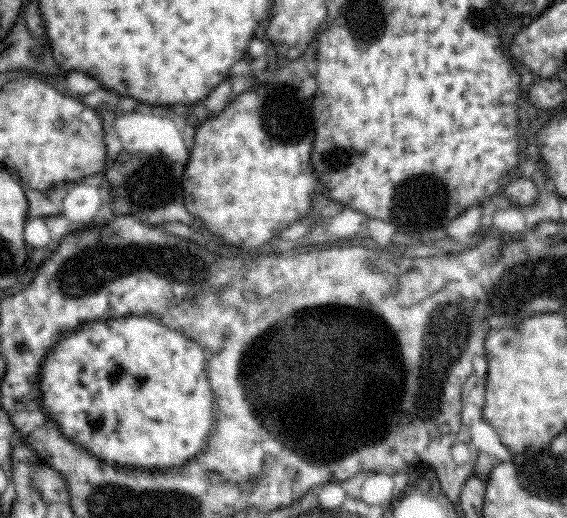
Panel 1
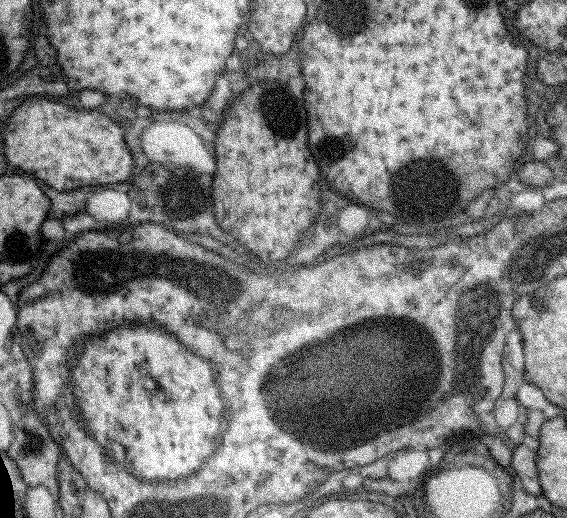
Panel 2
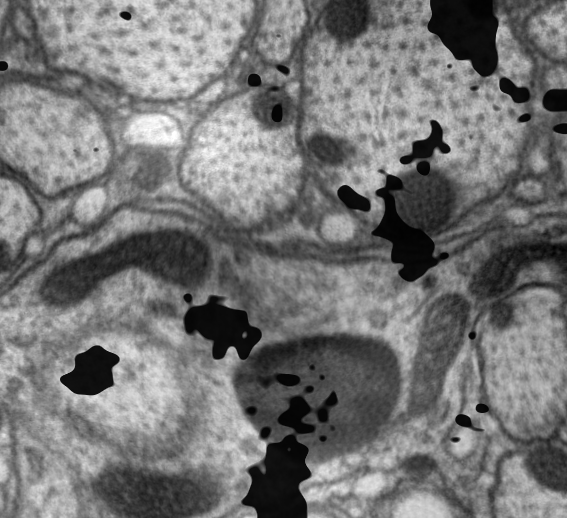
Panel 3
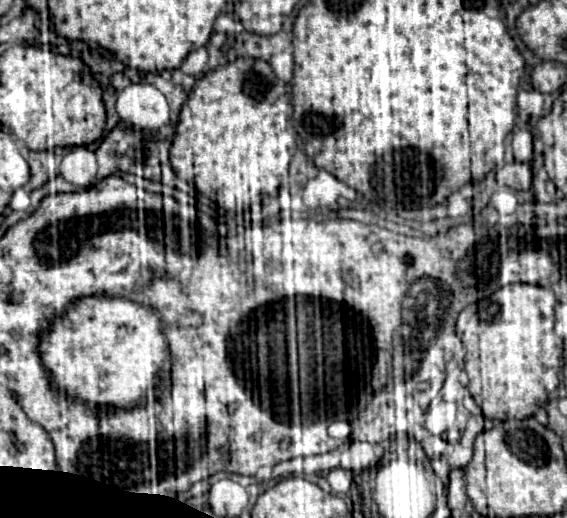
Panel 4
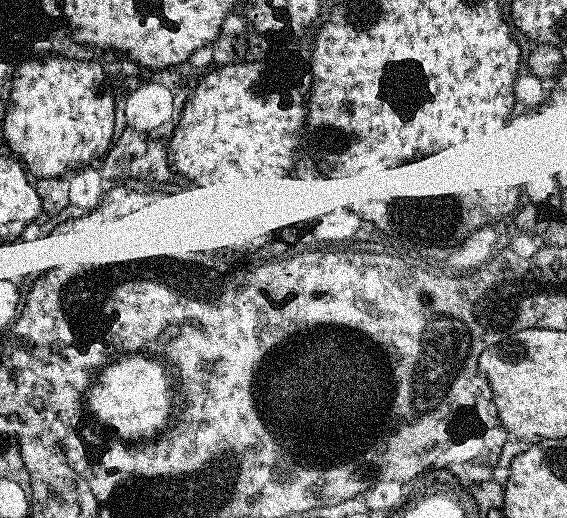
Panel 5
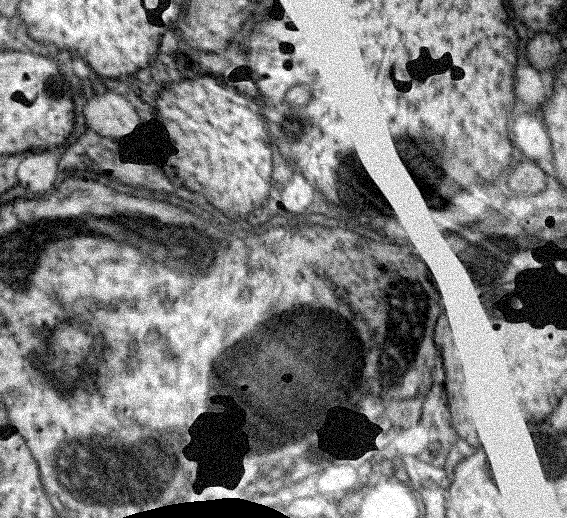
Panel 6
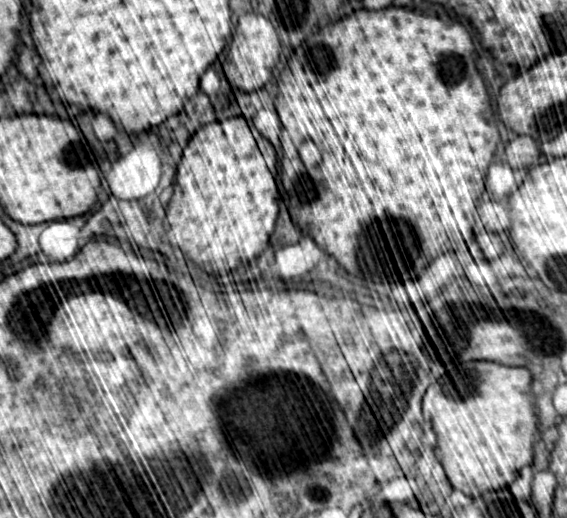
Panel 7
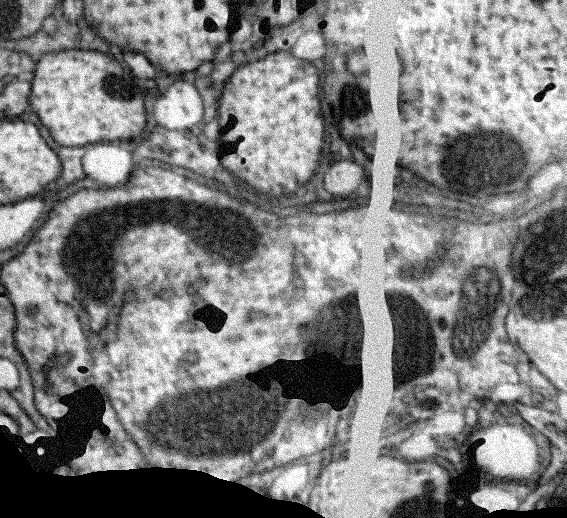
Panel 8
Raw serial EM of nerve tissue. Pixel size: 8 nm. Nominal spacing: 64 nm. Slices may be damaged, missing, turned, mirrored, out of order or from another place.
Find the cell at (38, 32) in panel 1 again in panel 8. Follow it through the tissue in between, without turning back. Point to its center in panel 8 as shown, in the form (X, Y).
(73, 8)

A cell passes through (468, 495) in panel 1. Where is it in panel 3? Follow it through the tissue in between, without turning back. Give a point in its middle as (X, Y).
(481, 498)

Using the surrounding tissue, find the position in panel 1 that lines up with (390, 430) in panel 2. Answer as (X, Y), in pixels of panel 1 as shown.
(362, 444)

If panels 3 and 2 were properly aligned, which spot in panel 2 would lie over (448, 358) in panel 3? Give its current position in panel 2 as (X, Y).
(486, 339)

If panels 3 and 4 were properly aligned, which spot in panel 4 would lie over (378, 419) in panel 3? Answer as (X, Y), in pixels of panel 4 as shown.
(361, 388)

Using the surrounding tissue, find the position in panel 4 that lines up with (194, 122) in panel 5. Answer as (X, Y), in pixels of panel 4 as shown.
(196, 131)

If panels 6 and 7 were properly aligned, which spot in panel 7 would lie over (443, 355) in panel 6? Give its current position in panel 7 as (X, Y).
(432, 420)

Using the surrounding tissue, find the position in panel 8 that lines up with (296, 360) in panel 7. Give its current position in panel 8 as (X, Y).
(396, 279)

